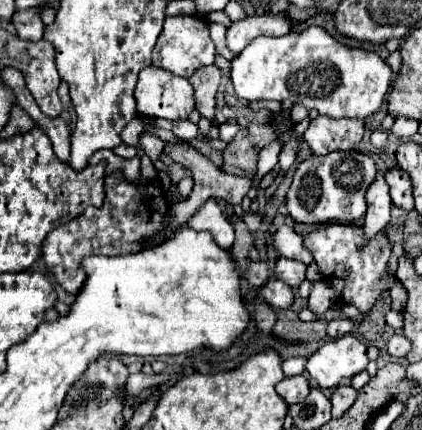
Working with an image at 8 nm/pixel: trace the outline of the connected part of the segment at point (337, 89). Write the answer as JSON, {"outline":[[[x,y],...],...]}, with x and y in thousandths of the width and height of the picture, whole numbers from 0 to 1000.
{"outline":[[[737,58],[713,77],[609,86],[547,142],[547,188],[562,226],[585,235],[690,235],[789,277],[874,277],[927,207],[931,160],[889,119],[822,109],[765,63]]]}

